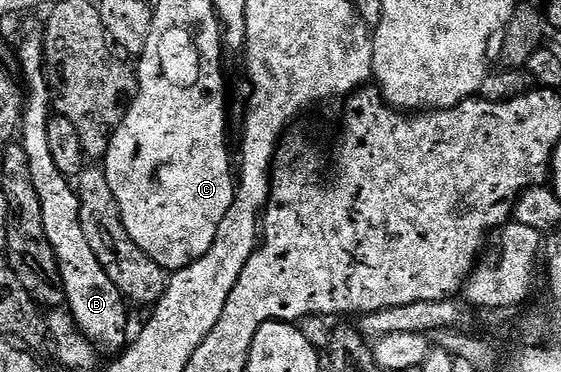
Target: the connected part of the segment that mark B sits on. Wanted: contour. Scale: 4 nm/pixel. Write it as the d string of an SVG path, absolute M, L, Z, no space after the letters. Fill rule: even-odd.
M38 21L24 26L20 47L16 54L20 57L20 70L28 85L28 94L23 95L23 117L19 133L23 136L22 145L26 160L30 160L30 180L34 180L34 192L38 192L42 204L42 228L46 228L46 240L54 248L58 268L64 285L66 309L76 322L76 326L86 335L97 351L116 350L120 352L130 341L128 334L129 303L124 293L106 276L106 268L98 264L98 256L90 248L90 243L82 229L82 208L76 187L58 167L50 152L50 140L46 136L49 120L54 116L52 90L48 87L48 71L44 65L44 28Z

